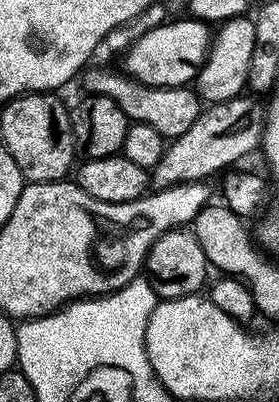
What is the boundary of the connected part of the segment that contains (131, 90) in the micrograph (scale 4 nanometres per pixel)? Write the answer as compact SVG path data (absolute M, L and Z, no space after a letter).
M91 65L82 72L83 91L89 95L104 95L113 97L117 105L121 105L121 113L131 123L149 125L161 133L164 140L170 141L181 137L181 133L186 133L193 126L193 121L204 109L198 90L186 87L150 87L141 81L132 79L130 75L122 70L110 71L107 67L95 67Z

